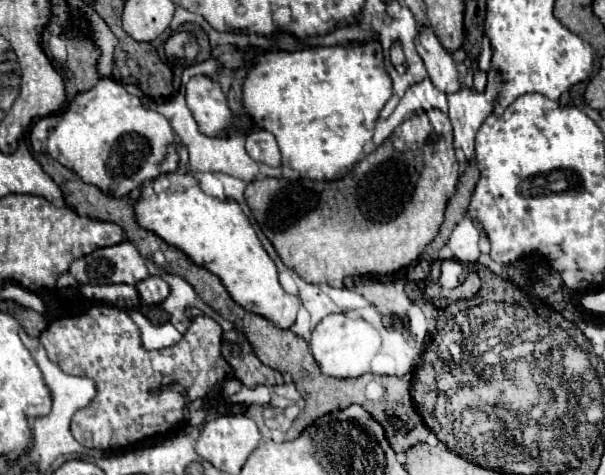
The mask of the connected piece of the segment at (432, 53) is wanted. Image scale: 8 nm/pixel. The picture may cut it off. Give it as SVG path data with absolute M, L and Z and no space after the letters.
M424 27L422 33L416 37L416 49L422 57L428 77L434 87L446 95L460 91L460 77L450 53L440 45L438 37L432 33L430 27Z

